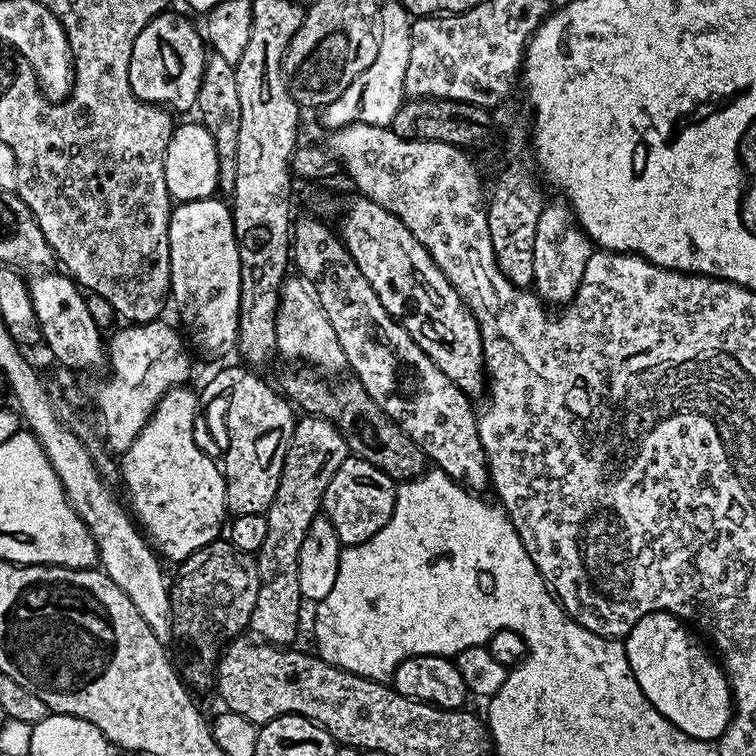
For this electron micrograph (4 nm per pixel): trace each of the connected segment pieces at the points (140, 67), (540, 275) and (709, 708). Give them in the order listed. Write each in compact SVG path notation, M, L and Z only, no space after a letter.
M172 11L161 12L140 31L138 38L134 38L128 75L130 90L148 104L159 104L172 110L191 109L204 77L206 44L197 25L195 28L186 17Z
M564 202L560 204L545 203L542 214L538 218L538 226L534 234L534 274L532 284L534 292L541 301L549 305L567 305L576 297L584 271L592 257L594 245L578 227L572 210Z
M669 612L642 618L623 641L630 670L653 706L671 724L699 740L719 741L734 715L729 677L708 657L700 640L684 620Z

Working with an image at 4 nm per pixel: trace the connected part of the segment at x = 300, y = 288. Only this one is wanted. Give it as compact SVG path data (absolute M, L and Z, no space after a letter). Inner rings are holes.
M296 274L289 275L280 286L280 304L276 307L276 352L288 360L300 360L296 362L301 365L319 366L321 369L348 363L346 354L342 354L338 334L334 334L334 326L330 326L326 310L322 310L316 300L311 283Z

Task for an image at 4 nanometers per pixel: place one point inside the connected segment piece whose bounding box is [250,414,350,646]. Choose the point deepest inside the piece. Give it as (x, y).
(316, 448)

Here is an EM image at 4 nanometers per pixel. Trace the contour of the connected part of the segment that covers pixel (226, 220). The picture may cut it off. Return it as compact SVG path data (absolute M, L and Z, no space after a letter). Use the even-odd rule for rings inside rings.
M208 197L175 205L168 219L171 262L169 293L188 332L189 341L206 354L224 356L239 345L241 260L238 258L231 207Z

